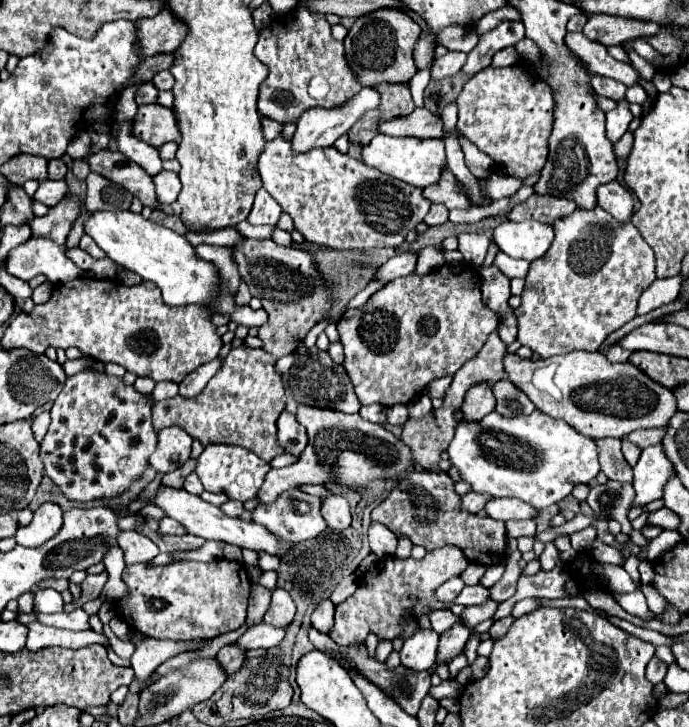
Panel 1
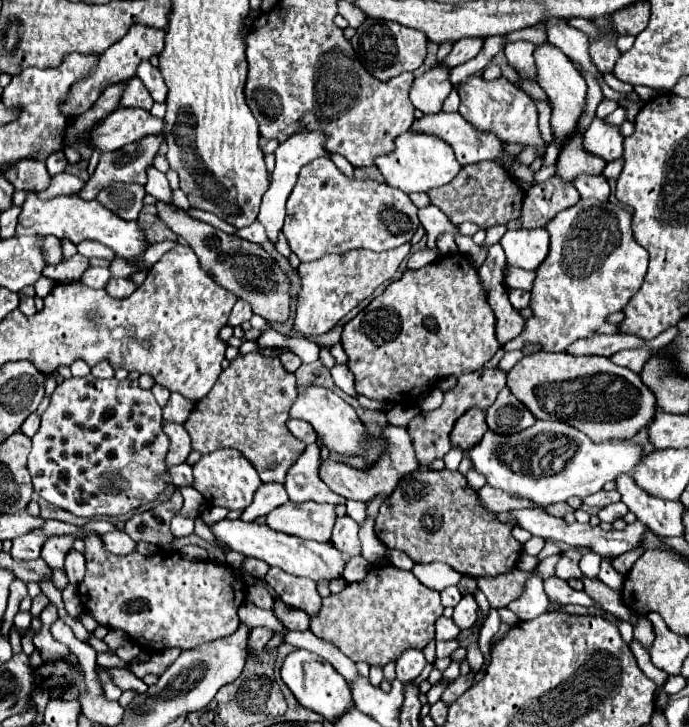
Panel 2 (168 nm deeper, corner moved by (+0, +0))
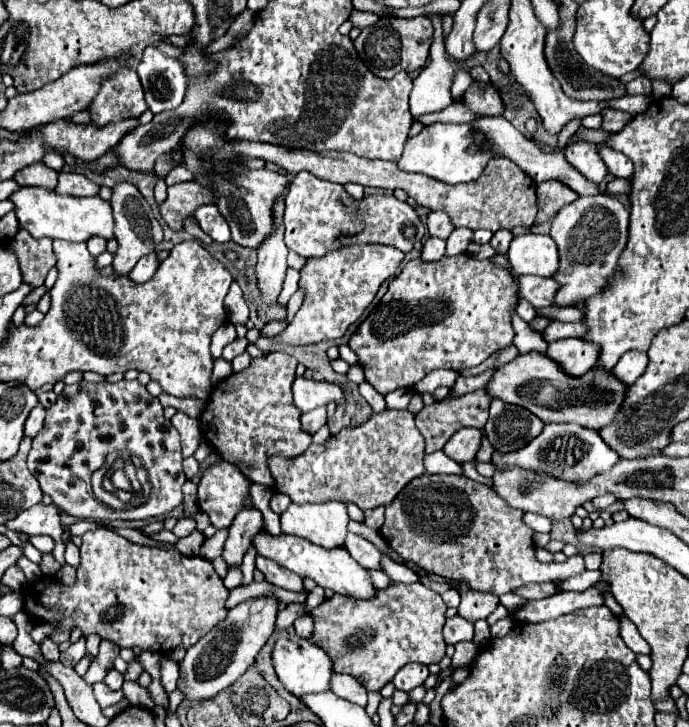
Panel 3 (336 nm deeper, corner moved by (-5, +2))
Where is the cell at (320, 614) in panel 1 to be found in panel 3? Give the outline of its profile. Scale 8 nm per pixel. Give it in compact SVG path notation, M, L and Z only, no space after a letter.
M258 557L256 559L256 569L260 569L266 575L266 581L270 581L270 583L282 587L282 589L294 591L294 593L304 593L302 577L292 573L292 571L286 571L284 567L278 567L276 563L270 563L270 559Z

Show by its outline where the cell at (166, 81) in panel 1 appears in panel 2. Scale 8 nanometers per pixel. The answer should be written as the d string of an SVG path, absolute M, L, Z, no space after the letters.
M141 61L137 67L137 77L147 87L153 101L165 103L165 81L163 81L161 71L157 67L153 67L149 61Z

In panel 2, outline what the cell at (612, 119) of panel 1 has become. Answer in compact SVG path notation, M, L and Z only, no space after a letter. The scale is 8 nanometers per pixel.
M593 119L583 135L583 149L611 163L623 157L623 137L617 127L603 123L603 119Z

